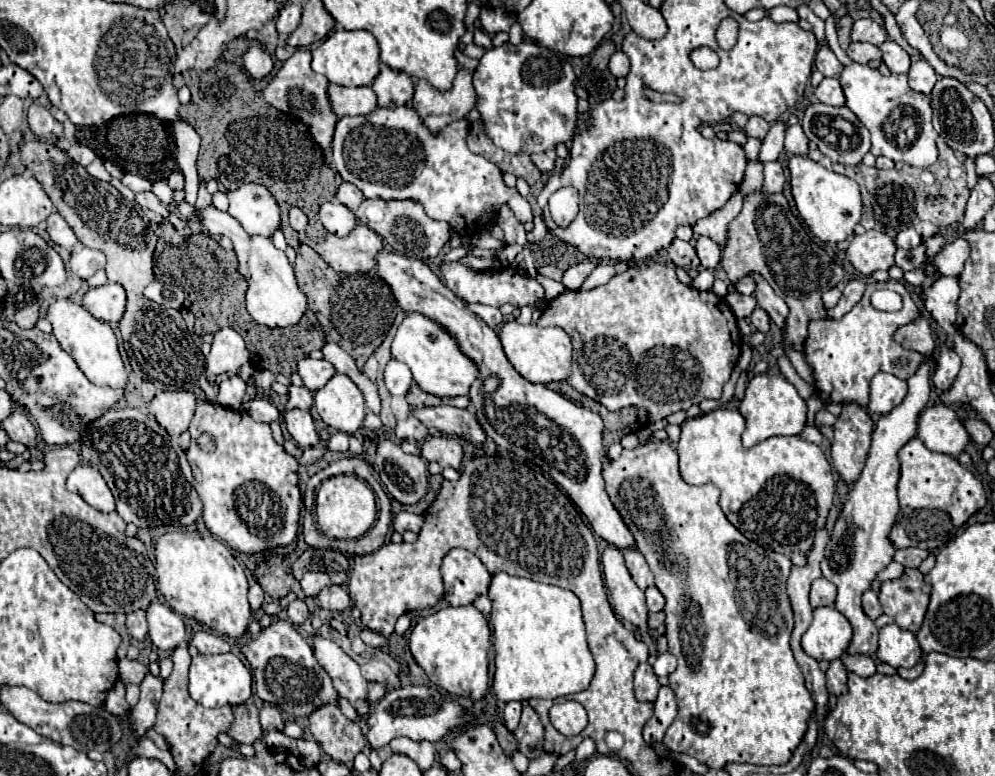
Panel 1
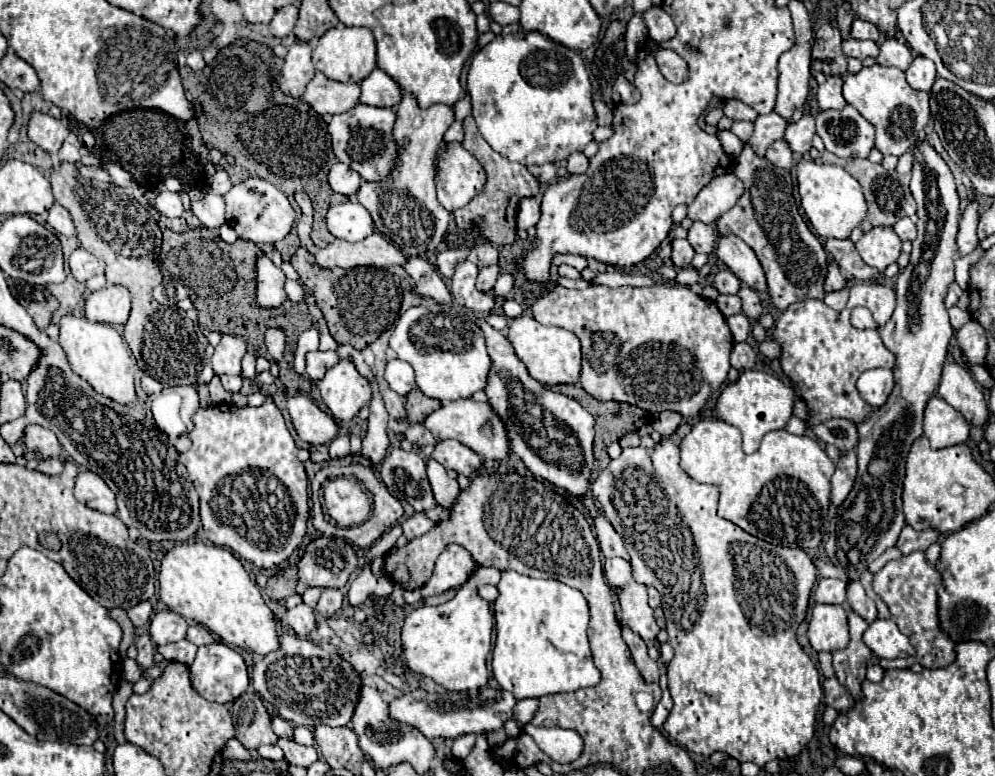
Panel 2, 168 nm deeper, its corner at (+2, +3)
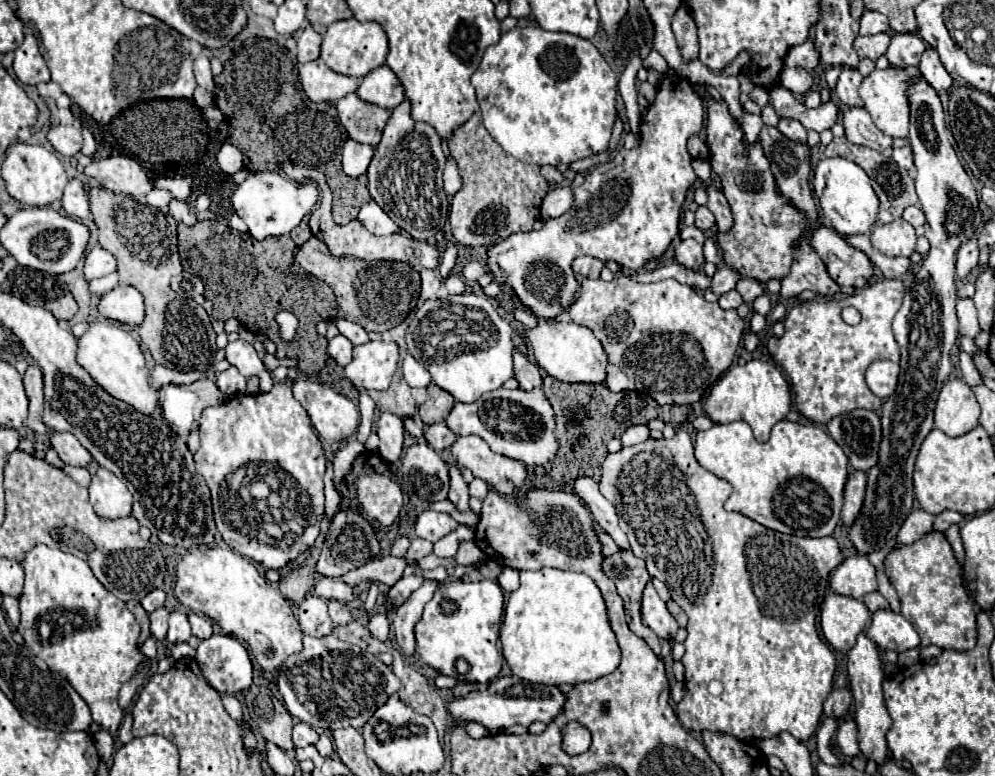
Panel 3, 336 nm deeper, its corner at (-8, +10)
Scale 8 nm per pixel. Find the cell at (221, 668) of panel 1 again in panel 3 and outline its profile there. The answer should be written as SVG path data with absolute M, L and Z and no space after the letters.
M211 635L201 641L195 655L203 677L219 693L237 695L253 683L253 665L245 647L231 635Z

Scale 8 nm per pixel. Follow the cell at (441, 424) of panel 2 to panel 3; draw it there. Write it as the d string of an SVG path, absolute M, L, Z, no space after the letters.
M535 387L535 391L499 389L487 393L487 423L483 419L483 409L483 399L477 399L469 405L455 403L445 423L457 435L479 435L495 453L517 459L525 465L545 465L555 459L559 451L559 443L555 437L555 411L539 387Z

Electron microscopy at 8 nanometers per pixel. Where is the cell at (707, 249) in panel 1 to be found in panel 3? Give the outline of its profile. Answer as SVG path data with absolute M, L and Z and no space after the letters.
M699 207L695 211L695 227L699 227L701 231L709 231L715 225L715 217L707 207Z

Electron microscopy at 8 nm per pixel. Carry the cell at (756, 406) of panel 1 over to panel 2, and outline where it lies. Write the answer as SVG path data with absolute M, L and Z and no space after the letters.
M745 370L741 372L735 384L729 384L723 388L715 408L721 420L741 430L745 440L745 454L753 454L767 432L787 426L789 418L793 416L793 404L795 404L793 388L783 384L777 376L767 372L757 372L757 370Z

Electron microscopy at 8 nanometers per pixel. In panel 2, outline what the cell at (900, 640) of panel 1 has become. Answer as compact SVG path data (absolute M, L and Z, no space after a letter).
M873 620L863 634L863 642L879 658L911 658L915 654L909 638L899 632L893 620Z

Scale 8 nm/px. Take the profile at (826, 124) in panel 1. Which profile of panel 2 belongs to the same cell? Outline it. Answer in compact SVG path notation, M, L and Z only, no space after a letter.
M853 108L819 110L815 114L817 134L821 136L825 150L839 158L867 158L873 148L873 126Z

